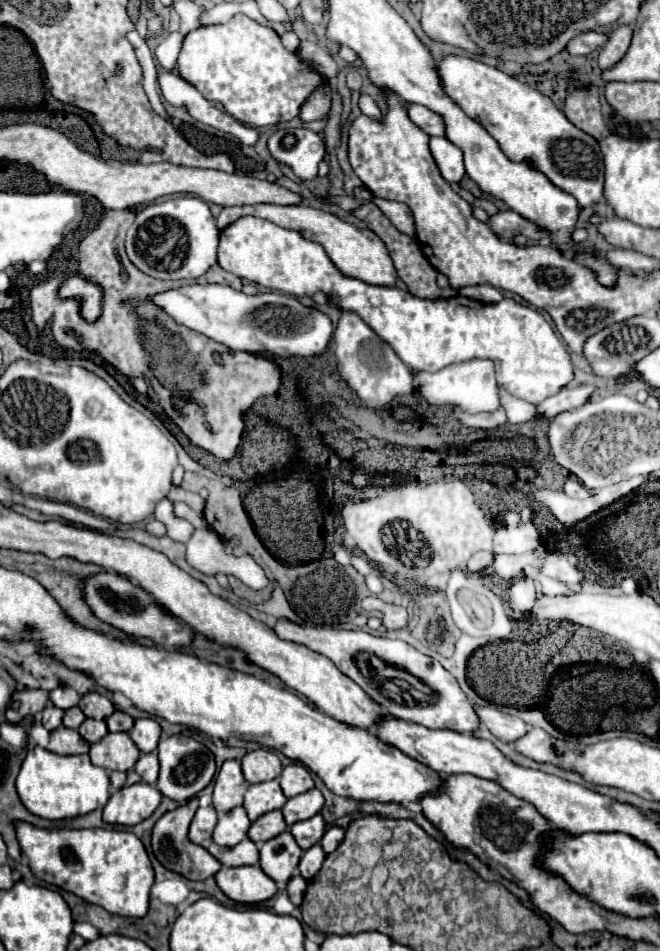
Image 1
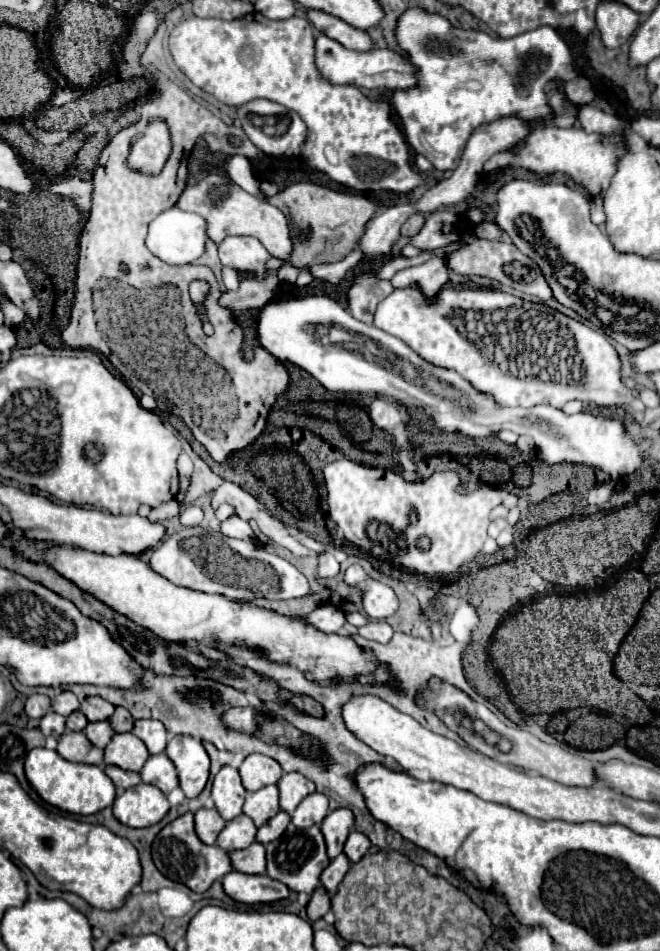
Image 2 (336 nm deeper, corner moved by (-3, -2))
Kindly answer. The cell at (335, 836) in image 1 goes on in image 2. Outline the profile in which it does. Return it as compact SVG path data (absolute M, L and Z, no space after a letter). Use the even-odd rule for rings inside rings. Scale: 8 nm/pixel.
M352 832L346 840L346 846L344 846L344 854L350 858L350 862L360 862L360 858L370 850L372 842L368 840L368 836L360 834L360 832Z

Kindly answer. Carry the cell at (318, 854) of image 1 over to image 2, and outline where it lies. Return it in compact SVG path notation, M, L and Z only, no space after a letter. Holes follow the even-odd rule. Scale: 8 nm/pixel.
M340 854L340 856L334 858L334 860L328 864L328 868L324 870L324 874L322 874L322 884L324 884L324 888L328 890L330 896L334 896L334 894L338 892L338 884L340 884L342 878L346 876L348 868L350 868L348 856L346 856L346 854Z

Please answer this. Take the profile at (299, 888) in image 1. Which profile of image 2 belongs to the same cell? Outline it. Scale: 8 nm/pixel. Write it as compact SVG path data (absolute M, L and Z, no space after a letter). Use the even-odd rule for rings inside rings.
M322 886L314 890L314 894L312 894L310 904L308 904L306 910L308 910L308 918L310 920L322 918L330 910L330 896L328 896L328 892Z

